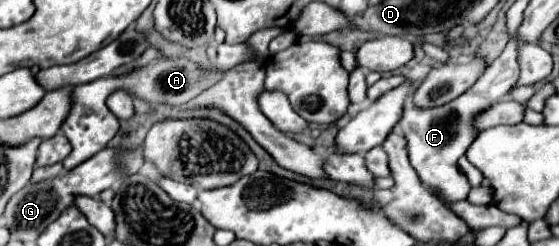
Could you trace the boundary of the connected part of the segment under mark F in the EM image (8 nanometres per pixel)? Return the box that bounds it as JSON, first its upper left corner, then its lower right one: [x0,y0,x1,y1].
[401,41,519,207]

